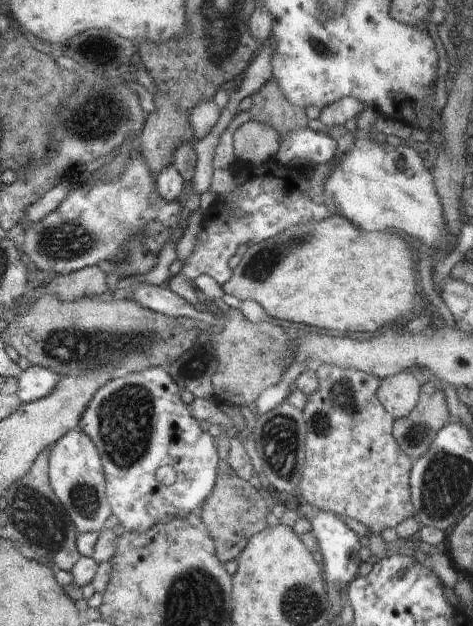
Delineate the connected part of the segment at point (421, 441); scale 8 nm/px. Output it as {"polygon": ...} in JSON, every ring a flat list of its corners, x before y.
{"polygon":[[430,380,421,387,417,406,408,415,394,418,392,435,413,461,427,452,436,434,450,422,445,395]]}

